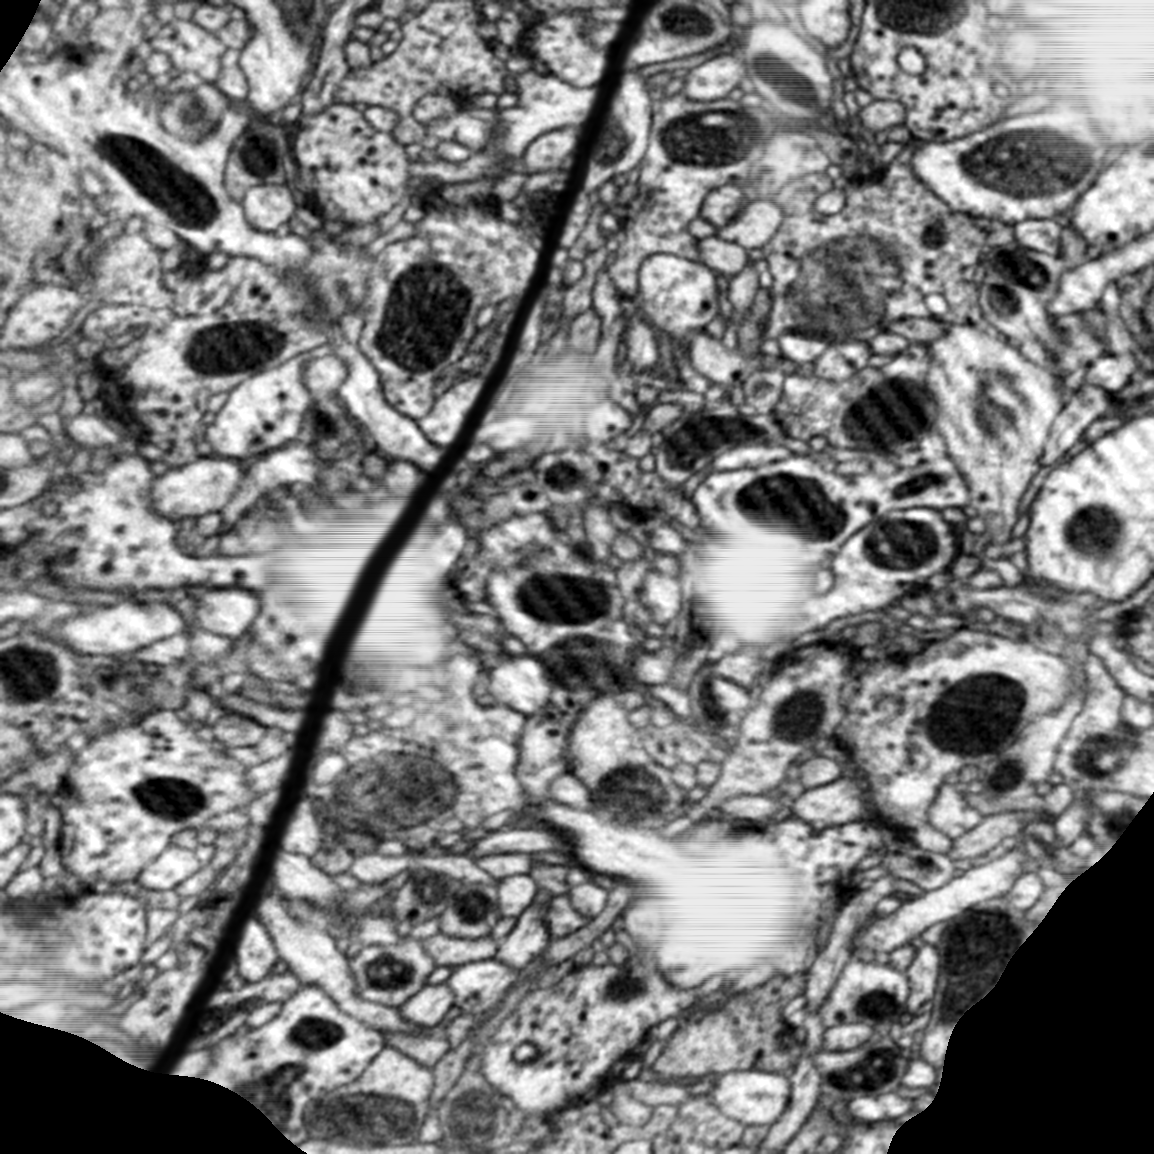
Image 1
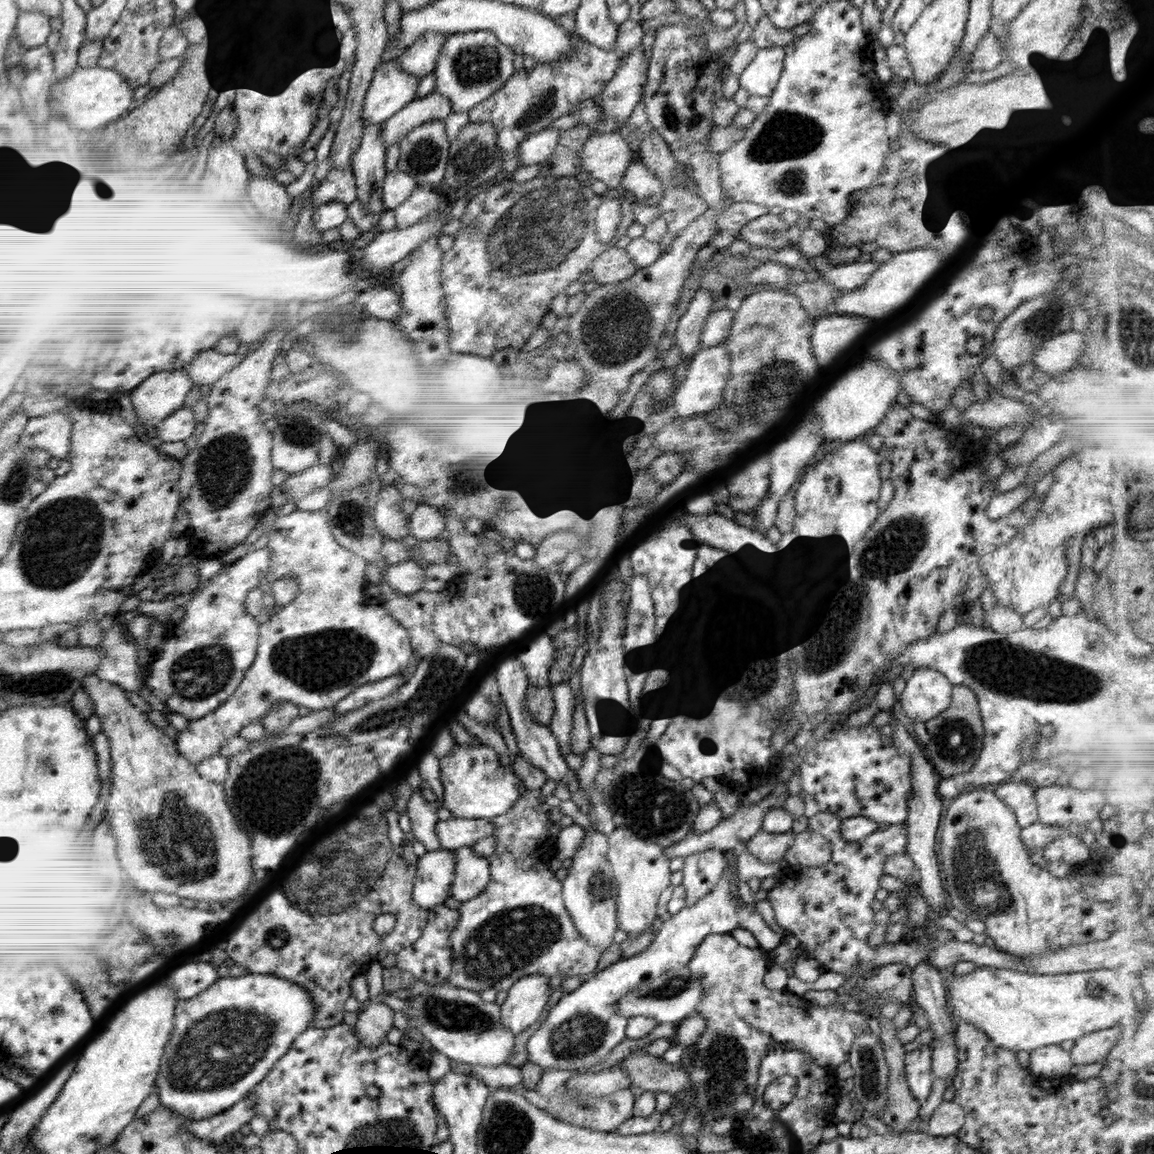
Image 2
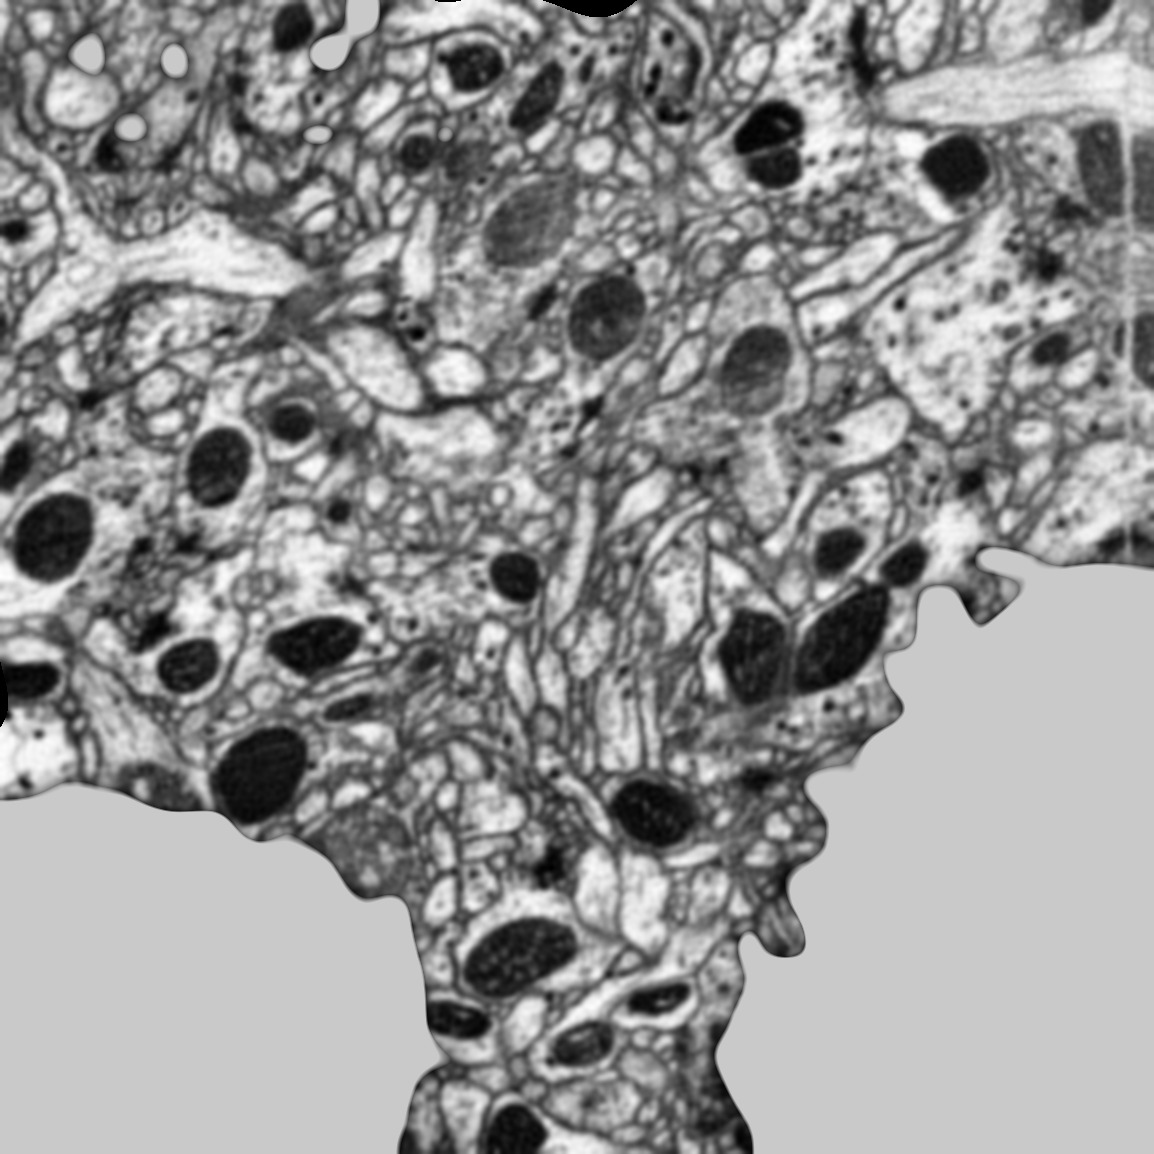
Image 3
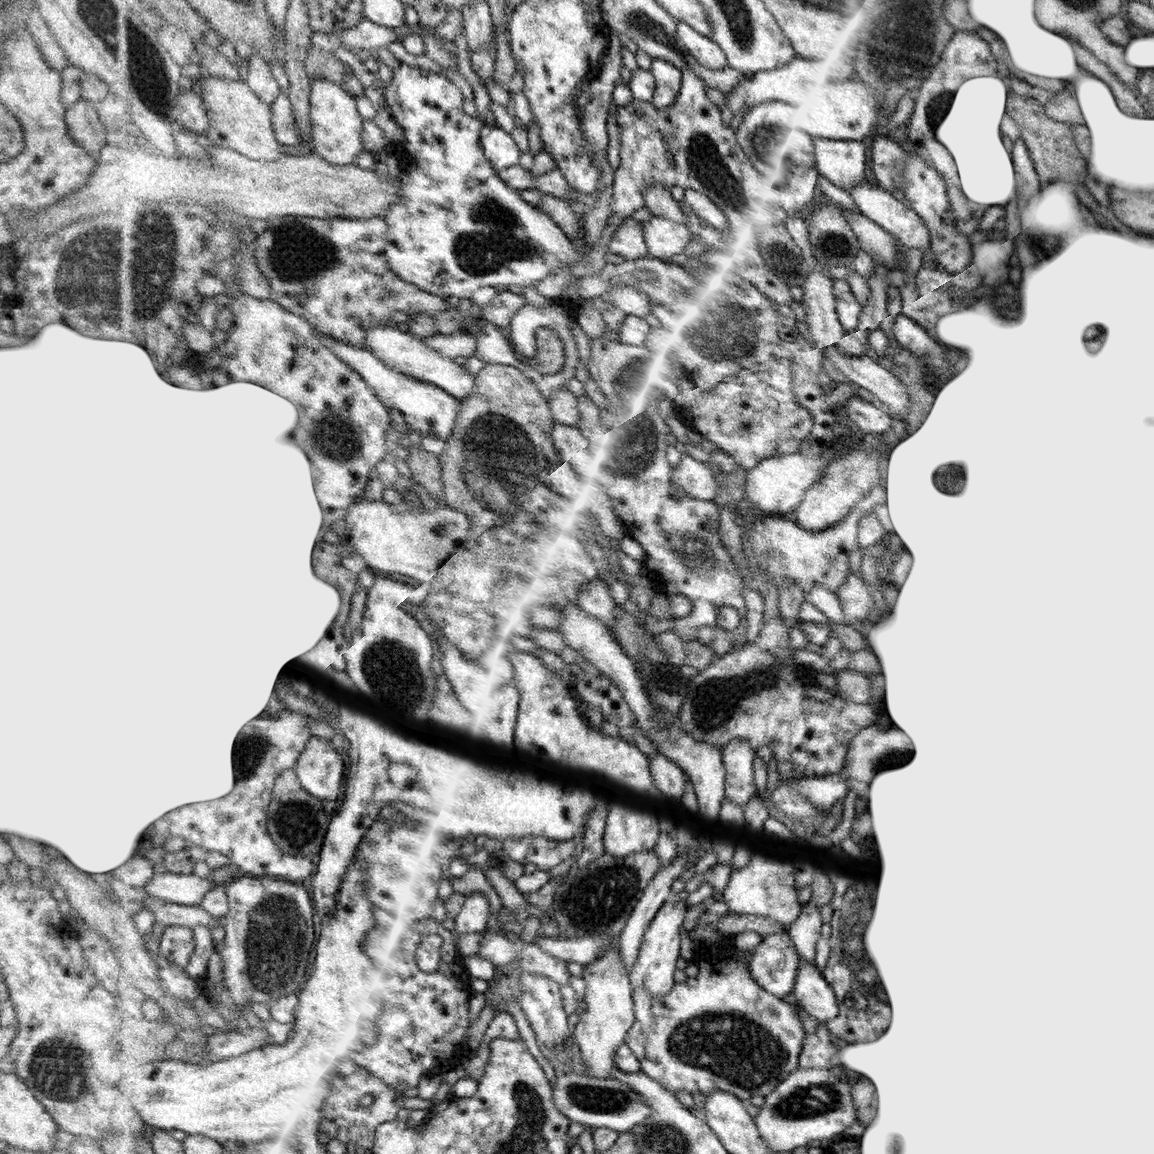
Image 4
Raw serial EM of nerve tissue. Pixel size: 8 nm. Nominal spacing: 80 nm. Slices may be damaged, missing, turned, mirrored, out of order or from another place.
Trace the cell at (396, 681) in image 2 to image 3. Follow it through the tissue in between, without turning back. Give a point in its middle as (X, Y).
(335, 680)

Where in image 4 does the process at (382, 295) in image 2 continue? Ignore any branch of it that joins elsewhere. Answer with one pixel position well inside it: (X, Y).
(871, 422)

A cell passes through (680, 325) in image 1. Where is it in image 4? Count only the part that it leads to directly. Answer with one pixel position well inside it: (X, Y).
(765, 886)

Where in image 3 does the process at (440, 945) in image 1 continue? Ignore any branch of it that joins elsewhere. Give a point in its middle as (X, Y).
(379, 139)

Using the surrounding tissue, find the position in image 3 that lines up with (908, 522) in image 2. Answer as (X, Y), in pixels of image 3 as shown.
(921, 536)

